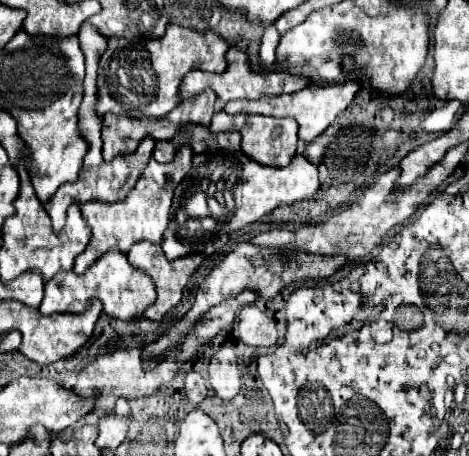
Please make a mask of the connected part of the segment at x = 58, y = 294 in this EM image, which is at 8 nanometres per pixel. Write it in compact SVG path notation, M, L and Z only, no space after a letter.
M110 249L94 265L90 265L90 269L82 275L76 275L74 271L70 271L70 273L58 273L58 277L52 277L48 283L45 283L44 298L38 310L42 315L82 313L88 307L88 299L100 299L106 315L114 319L130 321L144 313L144 309L156 299L156 291L154 291L154 283L146 273L134 269L128 263L128 257L118 253L118 249Z

